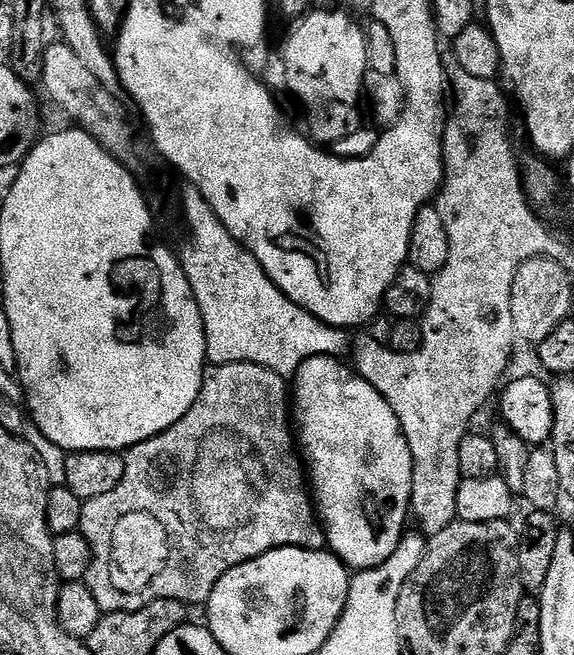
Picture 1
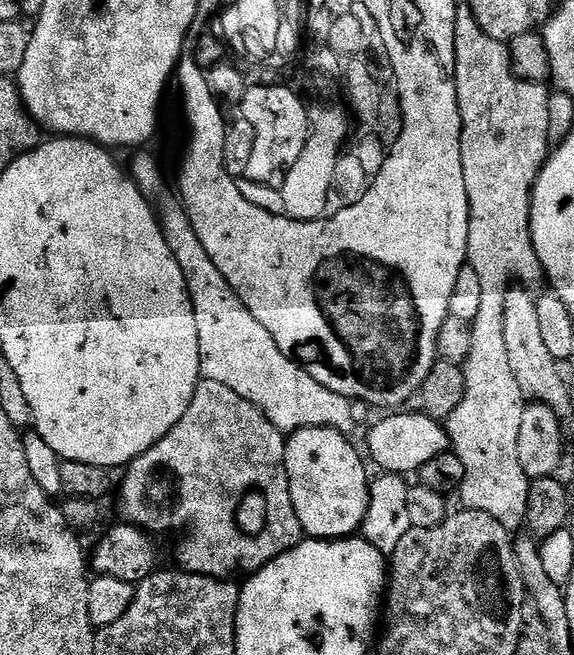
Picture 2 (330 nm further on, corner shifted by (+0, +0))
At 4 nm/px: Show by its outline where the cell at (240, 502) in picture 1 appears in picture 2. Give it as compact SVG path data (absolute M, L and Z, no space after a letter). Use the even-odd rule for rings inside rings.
M201 379L200 384L196 387L196 393L192 399L192 405L186 410L186 414L182 414L182 418L178 422L178 426L174 426L174 430L170 430L170 434L166 438L162 438L150 450L146 450L146 454L142 454L137 460L127 465L126 471L123 473L124 481L119 481L118 492L120 488L120 512L125 521L129 524L136 525L137 528L143 528L149 534L157 534L156 532L180 532L185 528L188 533L184 536L184 541L180 544L180 564L179 567L185 572L193 572L199 576L215 576L217 578L232 578L237 574L235 572L244 572L243 574L251 574L265 568L274 558L278 558L282 553L288 551L289 548L296 547L302 540L302 529L298 522L298 514L294 514L294 502L290 498L290 482L286 474L286 466L284 459L286 458L285 433L280 432L274 426L274 422L270 422L270 418L258 406L254 406L246 398L242 398L242 394L236 394L230 386L222 386L222 382L210 382ZM250 491L260 492L268 499L268 525L266 530L262 530L262 534L257 536L248 536L240 529L240 525L236 523L236 511L240 508L240 503L244 495Z

